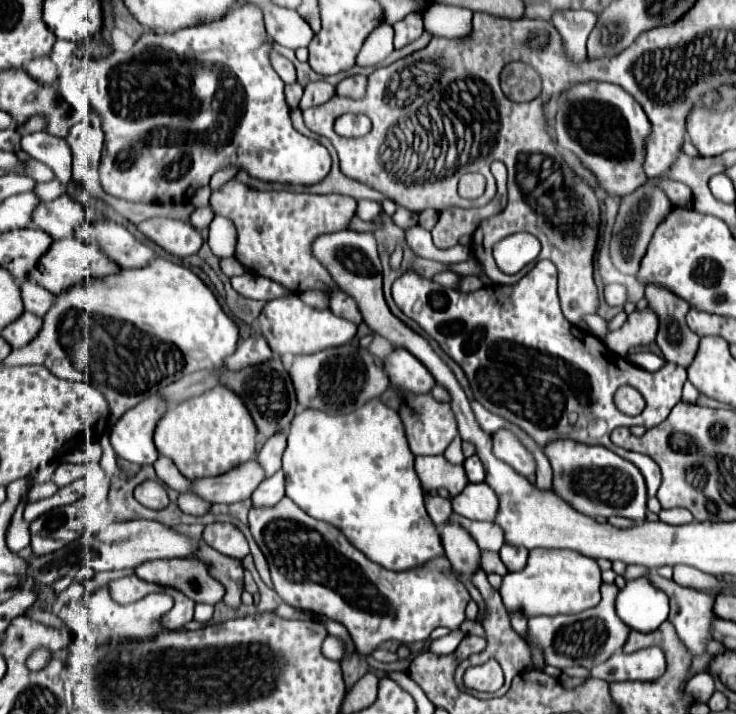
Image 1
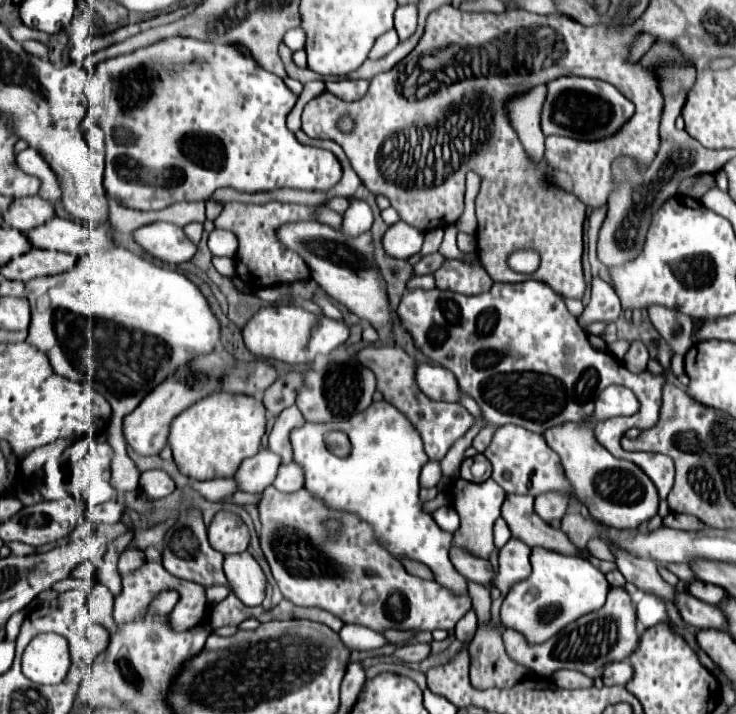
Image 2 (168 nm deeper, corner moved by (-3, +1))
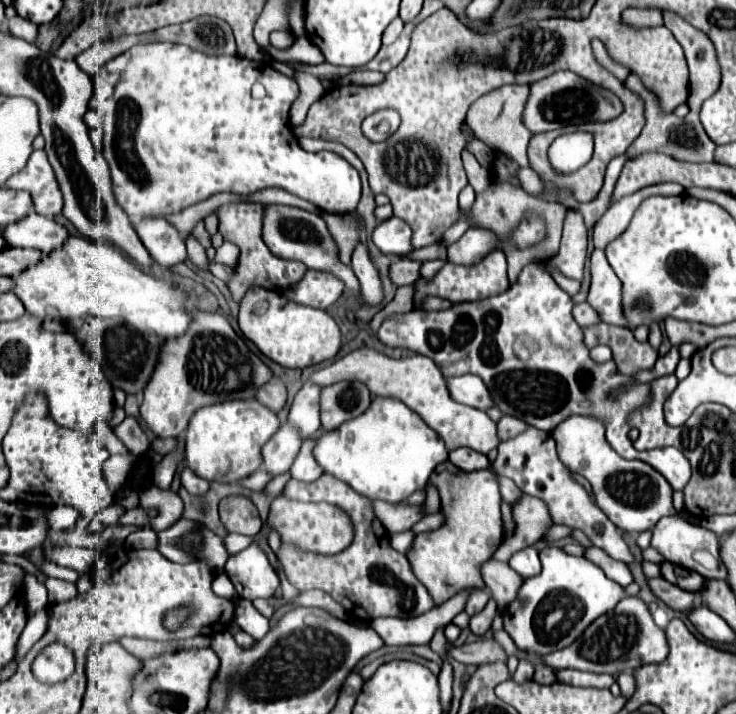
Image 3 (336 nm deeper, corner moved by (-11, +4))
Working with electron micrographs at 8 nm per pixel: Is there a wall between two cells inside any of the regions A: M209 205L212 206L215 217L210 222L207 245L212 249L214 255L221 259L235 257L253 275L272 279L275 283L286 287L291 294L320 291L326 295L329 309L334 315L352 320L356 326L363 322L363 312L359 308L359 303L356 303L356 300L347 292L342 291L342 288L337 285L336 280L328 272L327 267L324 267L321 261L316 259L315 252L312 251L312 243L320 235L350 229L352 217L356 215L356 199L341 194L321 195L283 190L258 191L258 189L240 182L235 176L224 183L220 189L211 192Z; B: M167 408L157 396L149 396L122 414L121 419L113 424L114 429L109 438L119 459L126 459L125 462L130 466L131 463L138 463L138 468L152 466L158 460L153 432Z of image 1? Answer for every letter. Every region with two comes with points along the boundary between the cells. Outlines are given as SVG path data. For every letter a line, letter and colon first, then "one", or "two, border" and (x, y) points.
A: two, border (215, 216), (218, 214), (225, 216), (235, 227), (236, 242), (233, 256)
B: one

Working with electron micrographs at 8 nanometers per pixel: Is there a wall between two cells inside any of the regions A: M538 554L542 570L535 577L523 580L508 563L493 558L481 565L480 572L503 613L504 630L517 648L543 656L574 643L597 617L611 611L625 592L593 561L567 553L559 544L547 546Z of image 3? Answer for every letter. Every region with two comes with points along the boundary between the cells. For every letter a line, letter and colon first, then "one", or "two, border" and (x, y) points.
A: two, border (523, 580), (517, 589), (514, 599), (503, 611)

